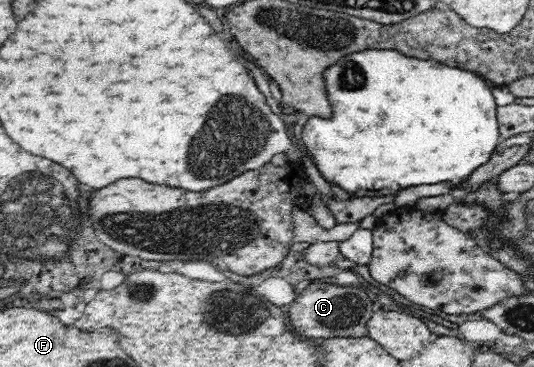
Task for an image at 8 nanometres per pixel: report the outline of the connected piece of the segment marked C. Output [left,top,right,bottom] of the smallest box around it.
[289,283,374,339]

